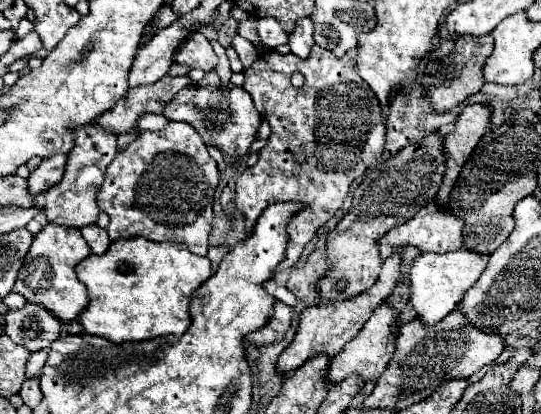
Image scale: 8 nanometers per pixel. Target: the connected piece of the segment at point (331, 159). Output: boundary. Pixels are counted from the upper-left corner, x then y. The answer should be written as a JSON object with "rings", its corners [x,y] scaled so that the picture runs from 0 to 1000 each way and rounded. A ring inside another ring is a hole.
{"rings":[[[580,109],[573,118],[569,143],[555,143],[543,128],[514,128],[492,123],[481,133],[462,162],[451,167],[451,215],[470,239],[470,254],[484,287],[499,297],[499,331],[492,341],[492,355],[477,365],[477,389],[470,403],[455,408],[440,437],[436,437],[436,471],[433,495],[451,519],[455,539],[455,572],[466,563],[481,514],[510,490],[510,486],[551,486],[562,490],[562,500],[532,534],[532,597],[529,597],[529,626],[514,640],[506,662],[506,676],[518,691],[527,691],[534,674],[536,647],[551,630],[562,592],[580,572],[580,563],[621,519],[628,495],[636,490],[647,447],[673,423],[673,413],[691,399],[706,370],[710,370],[710,336],[713,336],[713,283],[702,258],[699,234],[684,210],[665,191],[662,162],[658,162],[658,123],[643,123],[636,138],[621,138],[614,123],[595,118],[591,109]],[[555,171],[566,186],[566,200],[558,215],[543,215],[536,200],[540,176]]]}

